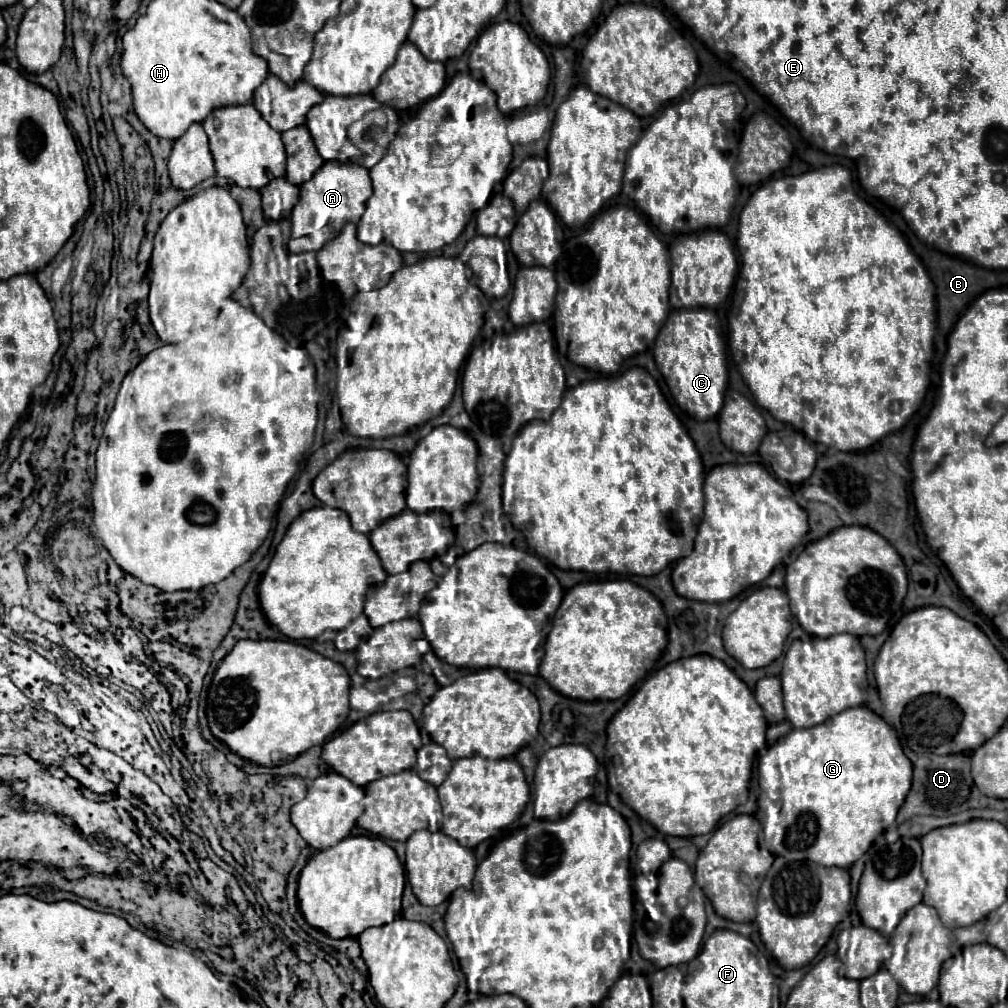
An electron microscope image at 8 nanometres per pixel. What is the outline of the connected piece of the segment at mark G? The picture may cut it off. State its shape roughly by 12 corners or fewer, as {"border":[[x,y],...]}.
{"border":[[868,707],[760,758],[772,855],[848,869],[912,763]]}

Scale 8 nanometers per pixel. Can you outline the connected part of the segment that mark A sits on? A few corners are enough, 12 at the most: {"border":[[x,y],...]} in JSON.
{"border":[[328,161],[300,187],[290,253],[318,251],[358,223],[369,170]]}

